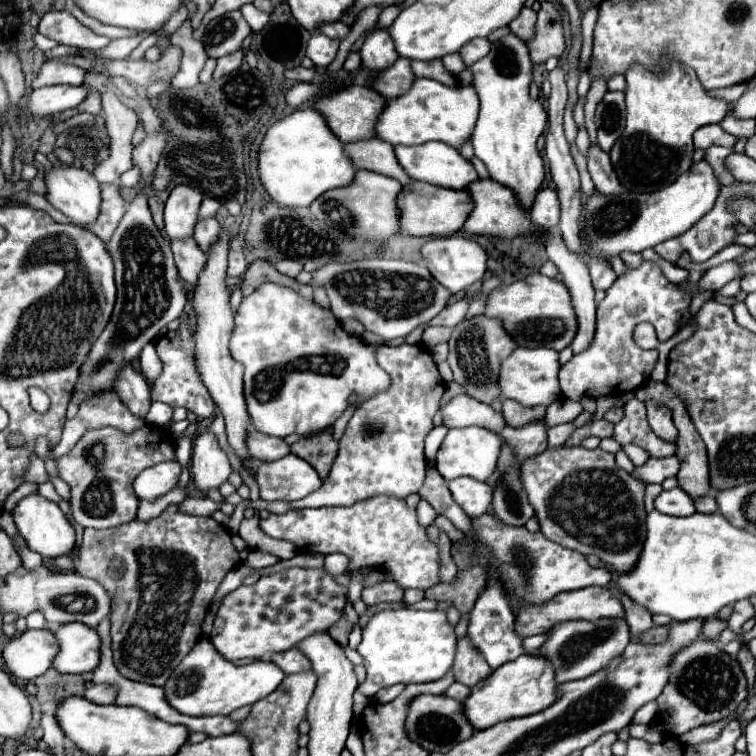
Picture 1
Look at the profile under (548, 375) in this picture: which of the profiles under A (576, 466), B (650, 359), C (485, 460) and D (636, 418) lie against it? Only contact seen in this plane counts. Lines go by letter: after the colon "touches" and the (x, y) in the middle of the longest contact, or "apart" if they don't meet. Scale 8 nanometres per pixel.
A: apart
B: touches (558, 381)
C: apart
D: apart

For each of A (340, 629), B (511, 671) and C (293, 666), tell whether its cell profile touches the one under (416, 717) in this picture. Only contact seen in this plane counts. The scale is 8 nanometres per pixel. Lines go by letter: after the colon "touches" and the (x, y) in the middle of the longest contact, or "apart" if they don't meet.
A: apart
B: touches (466, 717)
C: apart

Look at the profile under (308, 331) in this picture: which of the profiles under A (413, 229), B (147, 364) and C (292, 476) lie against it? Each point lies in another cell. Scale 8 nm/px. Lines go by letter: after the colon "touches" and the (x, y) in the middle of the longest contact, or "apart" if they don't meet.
A: apart
B: apart
C: apart

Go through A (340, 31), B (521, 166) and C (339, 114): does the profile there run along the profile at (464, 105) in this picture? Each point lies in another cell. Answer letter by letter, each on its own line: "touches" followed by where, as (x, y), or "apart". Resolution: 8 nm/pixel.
A: apart
B: touches (478, 110)
C: touches (379, 116)

